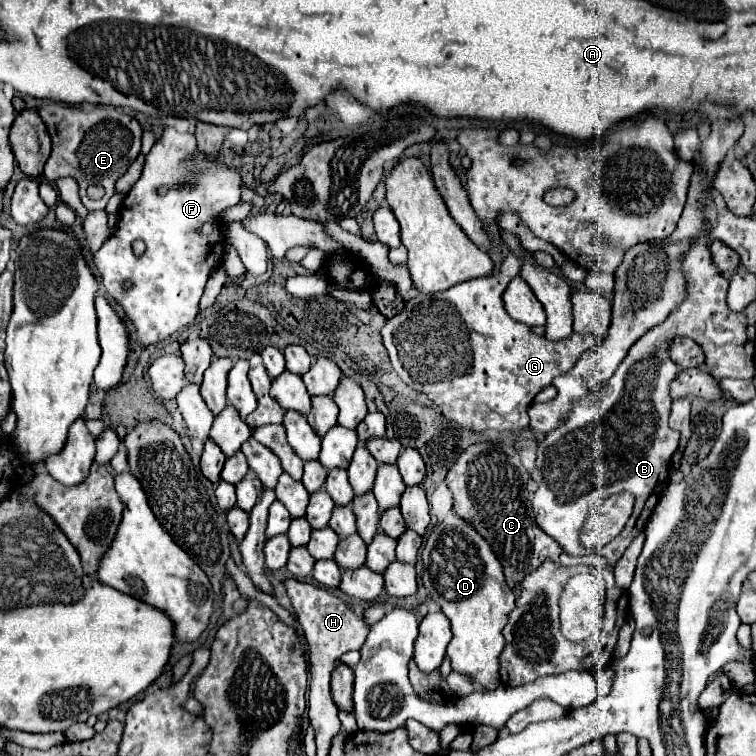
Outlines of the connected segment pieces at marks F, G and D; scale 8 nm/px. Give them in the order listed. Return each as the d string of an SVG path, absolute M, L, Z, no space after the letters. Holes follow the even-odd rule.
M164 127L164 131L162 131L162 137L156 141L156 145L150 149L150 153L146 155L146 163L144 163L144 171L142 171L142 177L134 183L134 187L130 189L130 193L126 195L126 199L124 199L124 203L122 203L122 209L120 209L120 225L118 225L118 229L116 229L116 233L94 253L94 261L96 261L96 265L98 265L98 269L100 269L100 275L102 275L102 283L104 283L104 287L106 287L106 291L108 291L108 295L110 297L114 297L122 307L124 307L124 311L126 311L126 315L132 319L132 323L136 325L136 331L138 331L138 341L142 343L142 345L152 345L152 343L158 343L158 341L162 341L162 339L166 339L166 337L170 337L172 333L176 333L176 331L180 331L180 329L184 329L184 327L188 327L194 319L196 319L196 315L198 315L198 305L200 305L200 297L202 297L202 291L204 291L204 285L206 285L206 281L208 281L208 277L210 277L210 273L212 273L212 269L222 261L222 253L224 253L224 243L226 243L226 239L224 239L224 235L222 235L222 225L218 223L218 219L214 217L214 213L220 213L222 209L226 209L226 207L230 207L230 205L234 205L234 203L238 203L240 201L240 175L238 175L238 171L234 171L234 169L230 169L230 167L226 167L224 163L210 163L208 159L190 159L192 155L196 155L198 157L198 153L196 153L196 139L194 139L194 135L192 133L180 133L180 131L176 131L174 127ZM176 185L184 185L184 189L174 189ZM158 187L172 187L166 195L158 195ZM136 239L142 239L142 241L146 241L146 243L150 243L150 241L154 241L154 243L158 243L158 251L154 251L154 247L148 247L148 253L144 253L142 257L136 257L134 253L132 253L132 241L136 241ZM124 283L130 283L130 289L124 289Z
M508 255L496 273L472 281L462 281L460 285L454 285L444 293L436 295L416 293L414 299L406 301L406 307L398 315L386 319L384 327L380 329L392 367L400 375L400 379L408 387L426 393L428 399L448 419L454 419L464 429L472 431L526 429L528 427L526 409L534 401L534 397L546 385L550 385L554 377L572 369L580 355L598 343L598 337L592 337L592 333L580 335L576 331L572 333L572 337L566 337L564 341L548 341L544 335L536 335L532 327L514 321L504 309L502 293L506 289L506 283L518 275L518 269L520 269L518 257Z
M450 511L446 519L432 527L422 549L422 583L430 591L442 613L452 623L452 641L448 643L448 657L452 667L460 673L468 673L472 681L486 691L500 685L498 655L504 649L502 629L508 613L514 609L514 591L506 585L502 565L484 537L472 529L464 519Z

